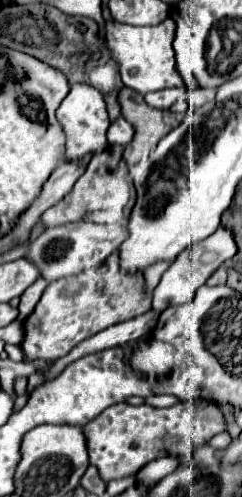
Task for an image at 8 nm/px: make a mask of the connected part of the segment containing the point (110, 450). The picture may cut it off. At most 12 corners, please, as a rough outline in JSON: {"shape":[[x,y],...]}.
{"shape":[[212,401],[118,403],[84,425],[104,481],[224,431]]}

